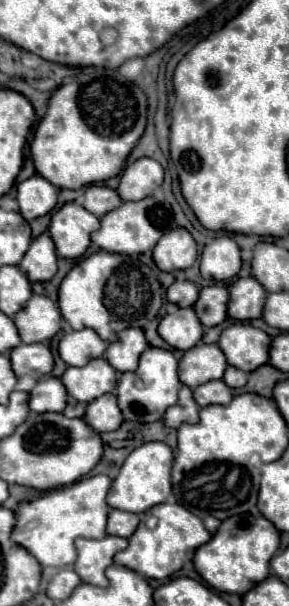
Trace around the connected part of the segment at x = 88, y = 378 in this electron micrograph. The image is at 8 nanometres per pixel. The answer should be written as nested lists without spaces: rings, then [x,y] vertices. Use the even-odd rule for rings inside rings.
[[[95,358],[83,368],[67,368],[61,376],[67,394],[79,402],[91,402],[117,386],[117,372],[105,358]]]

